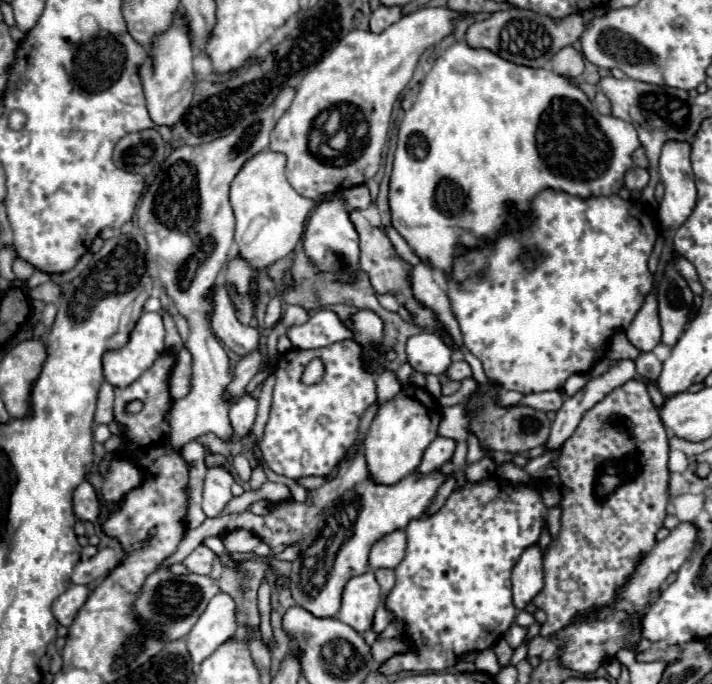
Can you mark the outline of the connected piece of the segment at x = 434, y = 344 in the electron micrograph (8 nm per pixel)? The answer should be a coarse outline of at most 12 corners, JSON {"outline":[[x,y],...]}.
{"outline":[[434,333],[408,339],[408,363],[444,375],[452,349]]}

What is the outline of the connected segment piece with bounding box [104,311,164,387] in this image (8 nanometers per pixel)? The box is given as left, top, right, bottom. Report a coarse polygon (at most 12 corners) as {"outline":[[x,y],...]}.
{"outline":[[144,311],[130,341],[104,355],[114,387],[134,383],[164,353],[160,313]]}

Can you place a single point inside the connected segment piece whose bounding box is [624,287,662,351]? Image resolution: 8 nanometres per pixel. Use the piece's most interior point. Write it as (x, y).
(644, 332)

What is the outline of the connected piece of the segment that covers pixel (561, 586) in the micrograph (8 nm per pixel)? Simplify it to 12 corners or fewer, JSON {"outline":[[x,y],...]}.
{"outline":[[634,377],[556,463],[540,637],[610,605],[656,543],[668,435]]}

